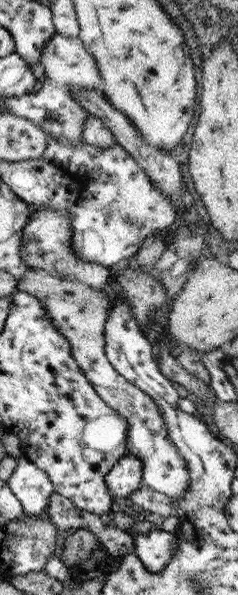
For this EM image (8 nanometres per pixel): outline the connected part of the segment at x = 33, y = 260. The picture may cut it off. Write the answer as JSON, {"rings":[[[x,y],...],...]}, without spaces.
{"rings":[[[31,208],[31,213],[21,232],[20,258],[26,267],[42,269],[50,274],[62,275],[66,280],[77,280],[93,289],[106,289],[109,270],[93,262],[81,260],[72,252],[71,211],[51,211],[49,208]]]}

